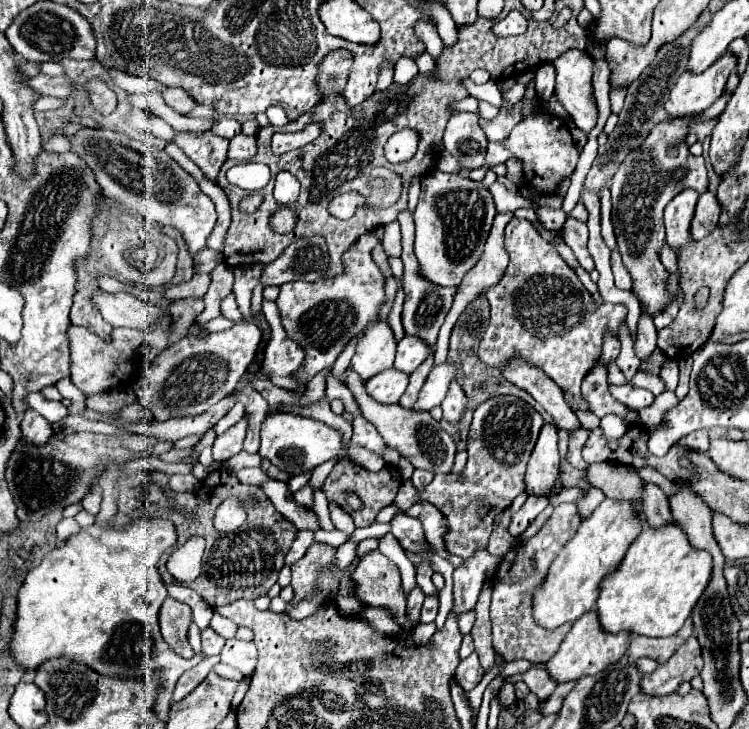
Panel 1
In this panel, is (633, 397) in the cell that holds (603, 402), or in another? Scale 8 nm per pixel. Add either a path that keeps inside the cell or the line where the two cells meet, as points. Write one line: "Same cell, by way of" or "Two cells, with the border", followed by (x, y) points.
Two cells, with the border (609, 384), (610, 394), (616, 400), (619, 400), (620, 402), (622, 402), (622, 404), (625, 404), (627, 407), (637, 409)

